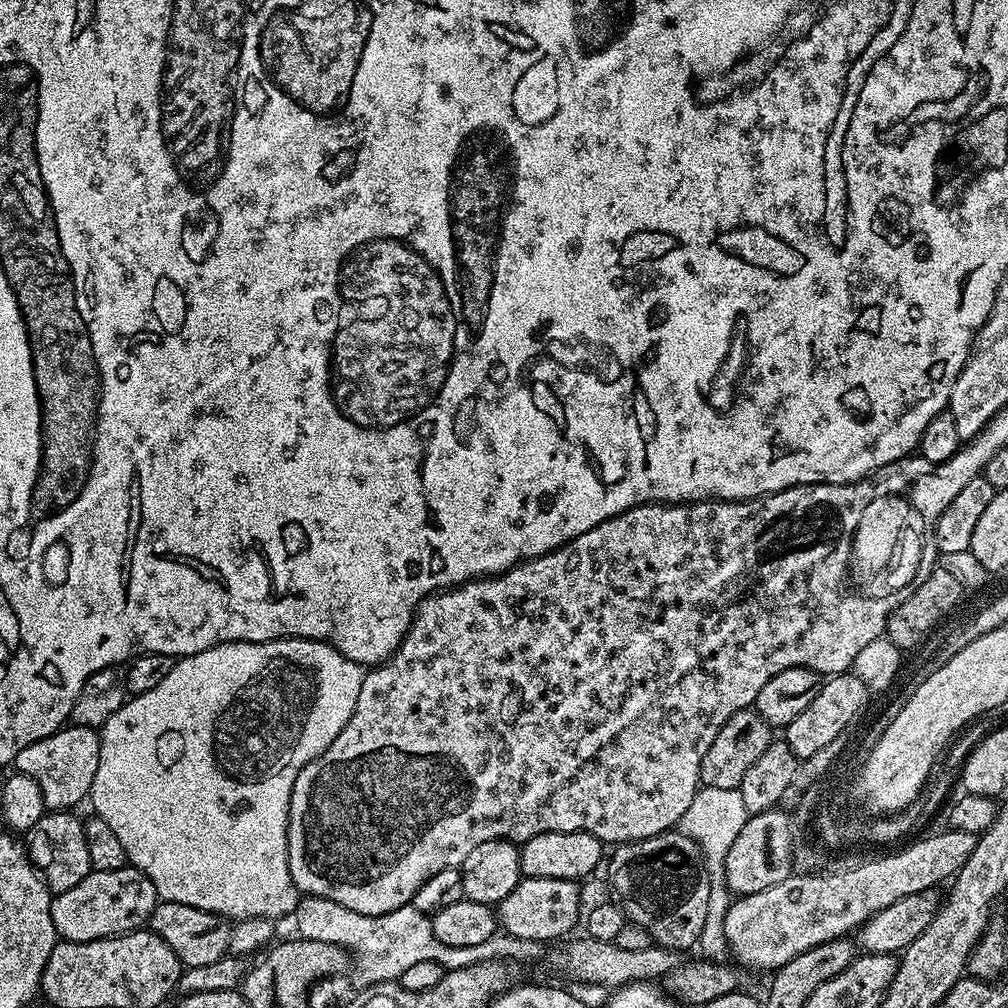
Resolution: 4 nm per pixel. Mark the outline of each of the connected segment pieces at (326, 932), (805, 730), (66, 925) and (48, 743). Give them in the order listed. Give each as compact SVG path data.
M304 896L292 918L296 920L301 939L330 941L353 956L352 975L358 988L399 981L403 971L419 962L438 962L445 971L452 971L495 959L530 960L537 956L540 948L535 940L516 939L504 932L497 932L479 945L448 946L435 937L431 917L412 904L389 914L364 915L321 896Z
M841 674L838 676L827 677L821 683L818 690L818 698L794 718L787 728L783 729L782 736L800 762L809 760L822 746L829 745L834 739L843 737L847 733L850 725L862 712L865 711L864 703L870 699L870 693L867 686L854 674Z
M125 866L105 872L93 870L78 886L53 895L52 917L57 937L74 942L105 940L107 936L122 936L143 929L157 902L154 882L138 869Z
M65 726L60 731L42 738L42 742L34 742L26 746L22 754L14 761L15 771L26 774L38 782L38 790L42 790L45 809L53 812L67 812L75 809L89 799L94 774L98 770L98 750L100 749L100 733L94 728Z

